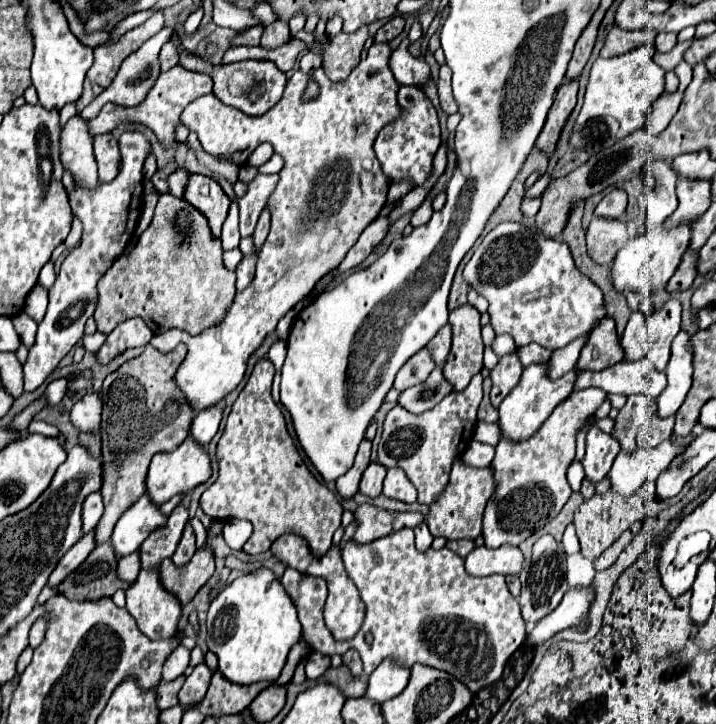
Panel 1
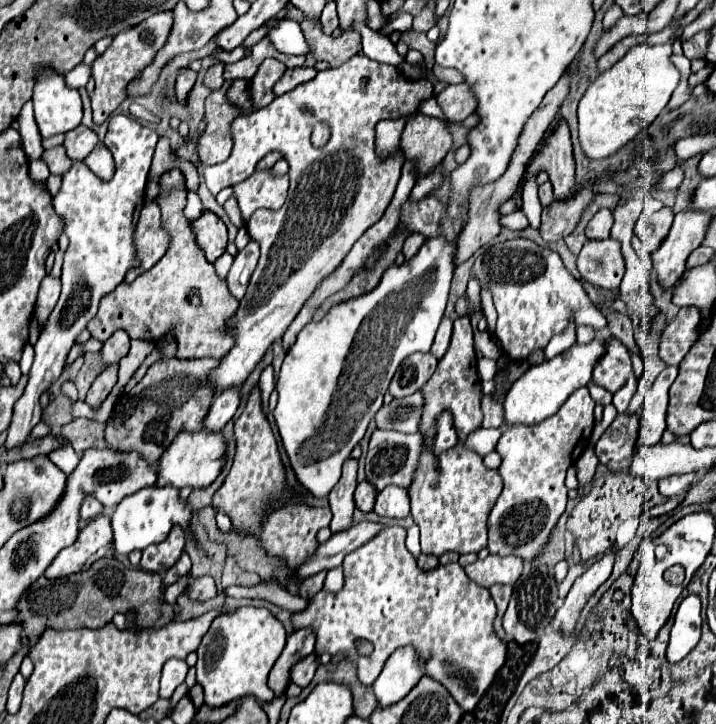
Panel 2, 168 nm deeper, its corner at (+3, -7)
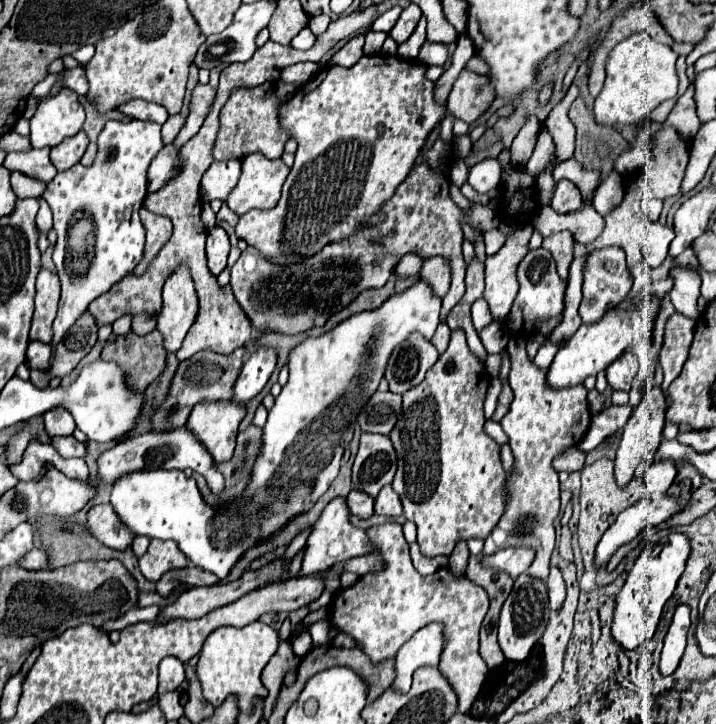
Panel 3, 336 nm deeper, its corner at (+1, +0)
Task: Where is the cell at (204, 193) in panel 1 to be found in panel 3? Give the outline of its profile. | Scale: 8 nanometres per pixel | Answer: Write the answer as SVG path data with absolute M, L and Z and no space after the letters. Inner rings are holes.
M218 226L212 228L206 240L206 260L208 260L208 270L212 276L218 276L226 268L228 250L230 250L230 242L226 232Z

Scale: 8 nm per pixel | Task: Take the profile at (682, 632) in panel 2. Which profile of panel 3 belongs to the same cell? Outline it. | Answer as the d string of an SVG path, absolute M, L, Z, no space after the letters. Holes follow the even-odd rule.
M680 604L674 612L674 618L672 618L666 638L664 638L664 648L662 648L660 666L658 666L662 676L668 676L678 668L678 662L686 648L688 630L690 630L690 608L686 604Z

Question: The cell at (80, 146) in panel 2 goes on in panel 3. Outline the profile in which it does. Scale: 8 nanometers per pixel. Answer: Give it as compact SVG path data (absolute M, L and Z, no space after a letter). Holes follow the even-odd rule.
M78 132L72 138L66 138L62 144L54 146L50 150L50 160L58 172L64 172L80 162L84 150L88 146L88 136L84 132Z

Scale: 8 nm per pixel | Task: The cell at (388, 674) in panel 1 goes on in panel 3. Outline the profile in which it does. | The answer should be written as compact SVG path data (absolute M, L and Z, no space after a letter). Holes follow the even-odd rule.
M428 624L420 628L396 654L396 680L394 688L408 692L414 670L422 666L438 666L442 648L446 646L442 624Z

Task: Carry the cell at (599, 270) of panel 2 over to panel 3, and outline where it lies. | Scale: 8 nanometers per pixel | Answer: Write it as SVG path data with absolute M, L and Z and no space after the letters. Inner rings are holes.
M604 248L596 250L586 256L586 268L584 268L584 290L582 290L582 304L580 304L580 316L584 324L594 324L606 314L608 310L616 308L622 300L626 300L628 290L632 288L632 276L626 266L626 256L620 248ZM616 266L616 272L610 272L608 268Z

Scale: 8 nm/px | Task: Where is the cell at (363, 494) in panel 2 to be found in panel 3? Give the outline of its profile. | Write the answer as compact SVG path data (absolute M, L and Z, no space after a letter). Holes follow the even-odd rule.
M352 490L348 494L348 498L346 498L346 506L348 506L350 514L354 514L354 516L358 516L362 520L366 520L366 518L370 518L374 514L372 504L374 504L374 500L368 494L358 492L358 490Z

